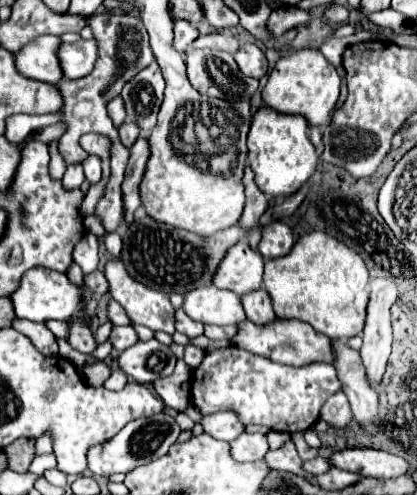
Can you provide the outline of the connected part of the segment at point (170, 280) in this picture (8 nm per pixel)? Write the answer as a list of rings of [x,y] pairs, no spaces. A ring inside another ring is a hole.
[[[144,216],[126,228],[120,258],[134,280],[166,294],[178,292],[184,296],[194,288],[208,286],[218,270],[218,264],[222,262],[222,256],[226,256],[228,248],[242,238],[246,238],[246,230],[242,226],[232,226],[204,238],[194,232],[172,228],[170,224],[158,224],[154,218]]]

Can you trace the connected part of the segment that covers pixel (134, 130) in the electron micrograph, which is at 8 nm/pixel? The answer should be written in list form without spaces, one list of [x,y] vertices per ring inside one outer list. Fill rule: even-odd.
[[[122,122],[122,126],[118,126],[120,132],[120,140],[124,142],[124,146],[132,146],[136,142],[136,138],[140,136],[140,128],[138,124],[130,124],[130,122]]]

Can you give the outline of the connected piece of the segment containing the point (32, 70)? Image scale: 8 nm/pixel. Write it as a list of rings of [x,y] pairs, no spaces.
[[[38,36],[34,42],[16,52],[16,66],[22,76],[32,80],[56,84],[62,80],[62,68],[58,60],[60,36]]]

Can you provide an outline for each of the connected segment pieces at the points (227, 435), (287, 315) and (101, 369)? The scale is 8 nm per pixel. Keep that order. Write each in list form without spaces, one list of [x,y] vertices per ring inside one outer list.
[[[218,412],[218,414],[204,416],[202,426],[204,426],[204,432],[206,434],[214,436],[216,440],[226,440],[226,442],[232,442],[246,428],[238,420],[238,416],[234,416],[234,412]]]
[[[326,232],[304,234],[290,254],[268,260],[264,266],[264,288],[280,320],[302,320],[332,340],[348,340],[362,332],[368,306],[368,268],[346,244]]]
[[[100,362],[100,364],[86,365],[82,368],[82,377],[89,386],[104,386],[104,382],[110,376],[110,368]]]

